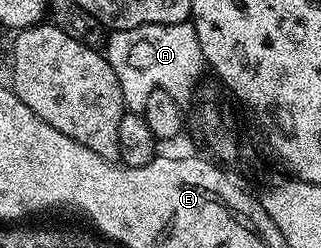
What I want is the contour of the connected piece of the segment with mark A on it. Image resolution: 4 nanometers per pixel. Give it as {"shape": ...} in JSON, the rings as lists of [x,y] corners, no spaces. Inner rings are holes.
{"shape":[[[178,23],[177,25],[137,25],[137,29],[121,29],[108,34],[105,54],[113,73],[117,73],[117,81],[121,85],[121,97],[124,108],[131,113],[141,113],[145,107],[143,99],[148,99],[153,89],[165,89],[169,97],[173,97],[180,105],[187,105],[199,78],[205,72],[205,60],[201,53],[201,41],[197,41],[197,29],[194,23]]]}

